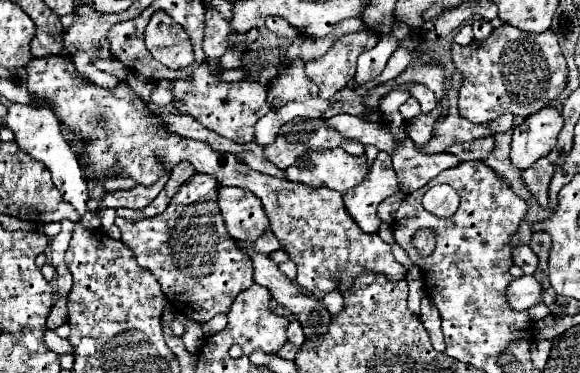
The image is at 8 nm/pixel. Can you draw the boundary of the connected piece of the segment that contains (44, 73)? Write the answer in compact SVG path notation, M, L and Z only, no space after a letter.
M60 55L34 57L26 65L26 71L30 95L50 101L60 123L70 127L76 135L90 137L86 153L80 159L90 163L88 171L98 183L104 183L104 173L118 165L122 177L132 177L140 185L152 185L158 181L160 169L172 169L180 161L190 161L198 173L216 177L220 185L242 187L254 193L270 219L270 229L298 267L296 283L316 299L322 299L336 289L344 293L362 271L384 273L388 279L400 279L406 275L406 269L394 259L390 245L378 235L360 231L352 217L348 217L338 191L270 177L248 165L240 165L232 153L214 151L208 143L168 135L164 125L158 123L158 117L148 113L146 103L126 83L120 83L112 91L100 89L98 85L80 79L72 61Z

